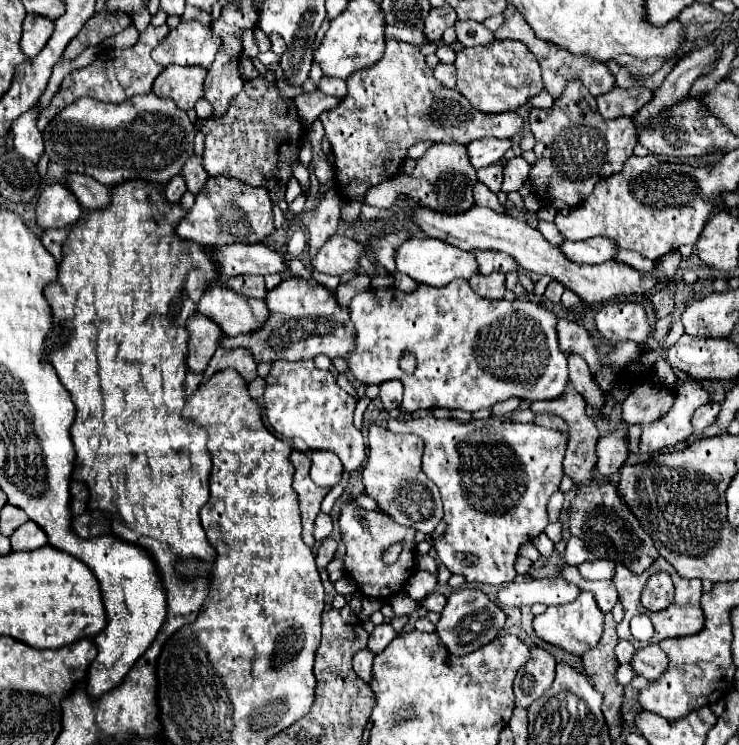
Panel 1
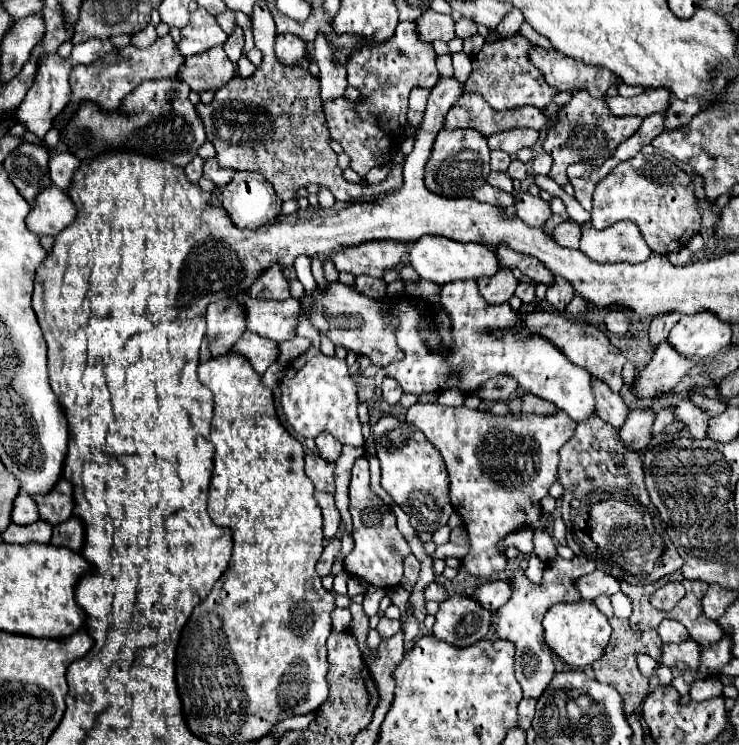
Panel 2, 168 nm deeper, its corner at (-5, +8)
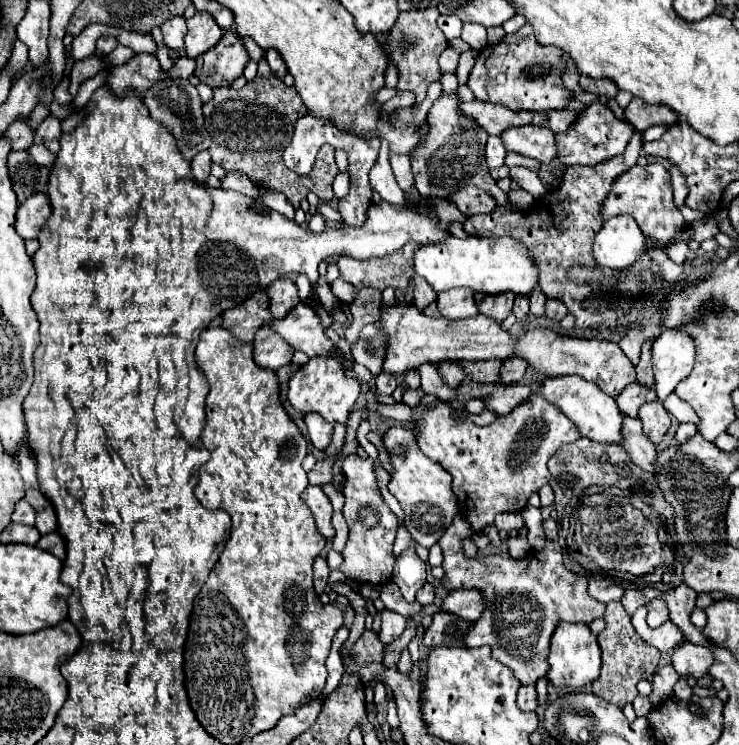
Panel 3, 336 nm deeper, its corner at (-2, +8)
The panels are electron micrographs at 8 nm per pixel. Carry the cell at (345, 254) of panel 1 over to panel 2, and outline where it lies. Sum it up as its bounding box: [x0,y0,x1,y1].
[329,241,405,277]

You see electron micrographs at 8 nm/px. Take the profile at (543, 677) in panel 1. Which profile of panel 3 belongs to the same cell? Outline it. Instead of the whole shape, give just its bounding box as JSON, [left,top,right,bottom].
[438,515,606,685]

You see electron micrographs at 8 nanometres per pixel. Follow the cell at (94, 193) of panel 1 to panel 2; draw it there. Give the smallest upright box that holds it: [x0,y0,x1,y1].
[49,153,81,191]

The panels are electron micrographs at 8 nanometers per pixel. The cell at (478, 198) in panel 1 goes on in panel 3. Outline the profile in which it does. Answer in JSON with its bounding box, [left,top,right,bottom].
[446,187,496,219]

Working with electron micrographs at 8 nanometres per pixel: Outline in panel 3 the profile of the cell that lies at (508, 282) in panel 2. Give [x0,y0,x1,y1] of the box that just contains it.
[474,293,514,321]

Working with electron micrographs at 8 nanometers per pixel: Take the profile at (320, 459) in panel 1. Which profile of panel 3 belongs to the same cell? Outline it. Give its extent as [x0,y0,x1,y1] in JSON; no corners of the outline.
[304,413,332,449]

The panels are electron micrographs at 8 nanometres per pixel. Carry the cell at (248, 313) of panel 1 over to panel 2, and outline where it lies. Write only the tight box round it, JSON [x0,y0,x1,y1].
[237,293,301,343]

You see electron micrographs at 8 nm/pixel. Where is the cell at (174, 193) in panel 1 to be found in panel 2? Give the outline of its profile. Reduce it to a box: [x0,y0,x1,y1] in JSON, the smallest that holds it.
[185,155,203,183]

